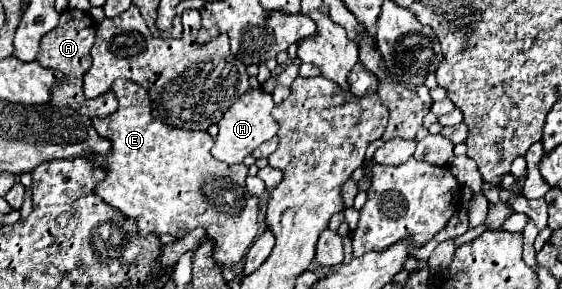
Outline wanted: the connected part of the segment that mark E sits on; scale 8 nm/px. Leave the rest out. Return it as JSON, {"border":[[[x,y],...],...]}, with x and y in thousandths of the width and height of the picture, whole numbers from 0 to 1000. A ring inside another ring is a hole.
{"border":[[[210,273],[199,294],[199,315],[206,322],[210,343],[210,384],[196,405],[171,405],[167,412],[167,446],[174,467],[189,474],[199,488],[199,529],[181,543],[181,536],[157,536],[171,578],[192,585],[192,612],[171,647],[171,675],[181,682],[189,702],[217,730],[221,744],[242,758],[249,813],[310,813],[310,820],[327,820],[349,785],[359,785],[374,827],[384,834],[381,862],[381,903],[388,924],[413,924],[431,903],[438,882],[441,855],[452,841],[456,806],[459,806],[459,689],[441,675],[438,661],[438,606],[441,578],[434,564],[427,571],[402,571],[384,557],[374,536],[377,516],[377,474],[367,453],[331,453],[331,446],[313,446],[299,439],[285,419],[278,419],[267,391],[267,343],[263,322],[224,273]]]}

